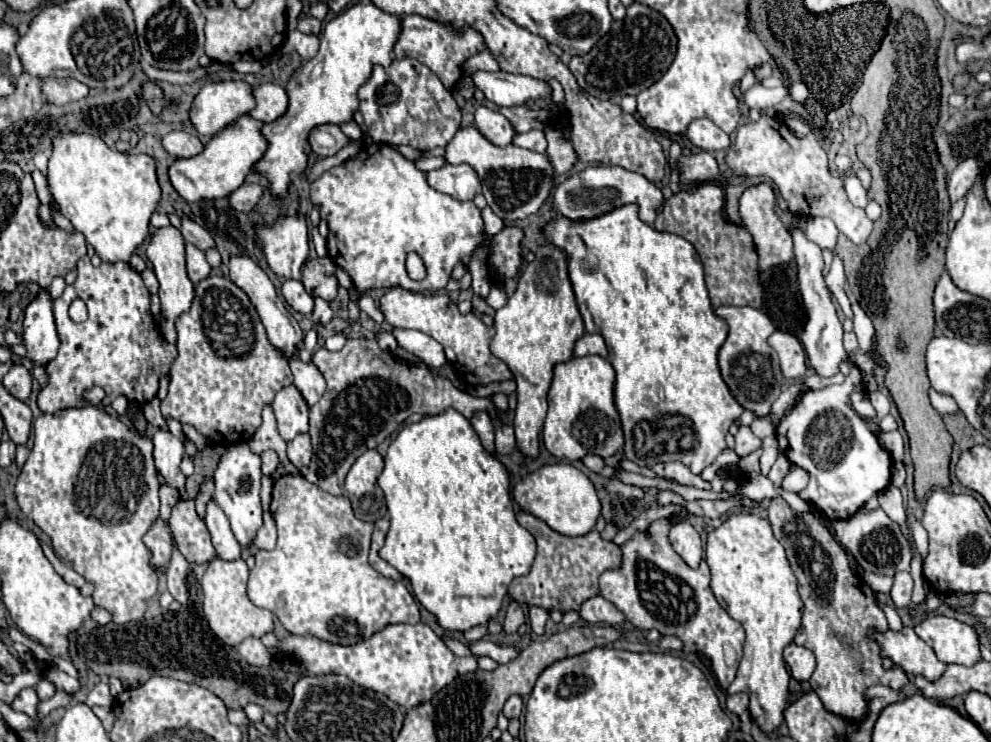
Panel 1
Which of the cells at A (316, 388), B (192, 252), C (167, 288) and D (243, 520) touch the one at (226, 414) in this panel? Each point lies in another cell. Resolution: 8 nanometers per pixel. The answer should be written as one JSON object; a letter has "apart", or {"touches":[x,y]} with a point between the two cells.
{"A":{"touches":[291,372]},"B":{"touches":[205,277]},"C":{"touches":[183,313]},"D":{"touches":[236,443]}}

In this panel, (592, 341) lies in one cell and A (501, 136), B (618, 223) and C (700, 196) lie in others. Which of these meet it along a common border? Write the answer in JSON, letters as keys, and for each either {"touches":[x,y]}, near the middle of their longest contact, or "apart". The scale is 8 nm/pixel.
{"A":"apart","B":{"touches":[604,341]},"C":"apart"}

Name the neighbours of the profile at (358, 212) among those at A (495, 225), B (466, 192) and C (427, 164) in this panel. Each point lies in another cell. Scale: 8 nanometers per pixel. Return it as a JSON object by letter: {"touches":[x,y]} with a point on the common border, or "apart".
{"A":{"touches":[483,224]},"B":{"touches":[444,192]},"C":{"touches":[418,168]}}

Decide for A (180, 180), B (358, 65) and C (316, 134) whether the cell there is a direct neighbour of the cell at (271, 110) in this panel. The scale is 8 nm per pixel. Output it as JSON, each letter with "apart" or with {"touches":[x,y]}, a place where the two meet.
{"A":{"touches":[254,118]},"B":{"touches":[284,112]},"C":"apart"}

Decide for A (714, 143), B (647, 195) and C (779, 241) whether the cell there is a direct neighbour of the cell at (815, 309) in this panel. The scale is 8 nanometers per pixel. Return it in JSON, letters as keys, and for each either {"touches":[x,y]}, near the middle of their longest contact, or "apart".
{"A":"apart","B":"apart","C":{"touches":[792,245]}}

